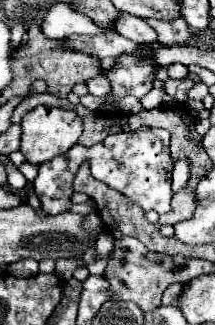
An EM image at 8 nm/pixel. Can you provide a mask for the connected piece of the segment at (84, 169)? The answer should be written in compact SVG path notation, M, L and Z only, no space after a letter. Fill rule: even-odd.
M86 164L80 166L80 170L74 178L74 190L88 194L96 204L96 212L100 214L100 182L90 176L90 168Z

